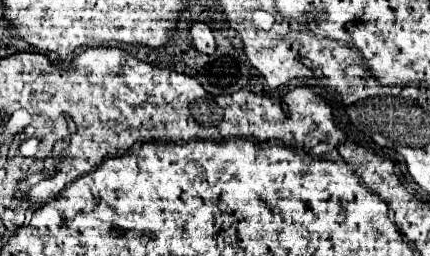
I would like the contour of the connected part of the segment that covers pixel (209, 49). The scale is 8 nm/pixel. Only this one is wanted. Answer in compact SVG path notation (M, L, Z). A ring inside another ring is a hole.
M193 23L191 29L189 29L193 41L195 41L195 47L205 53L205 55L213 55L215 53L215 37L209 29L209 25L205 23Z

